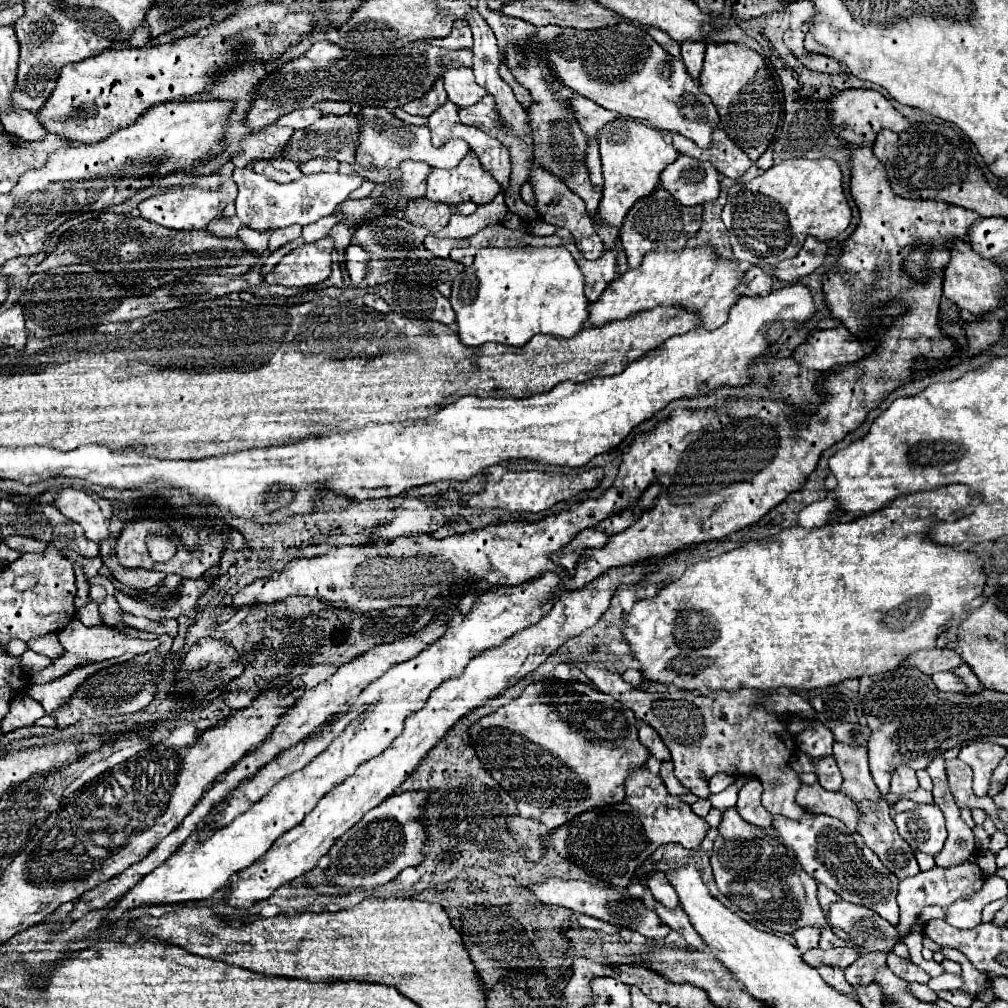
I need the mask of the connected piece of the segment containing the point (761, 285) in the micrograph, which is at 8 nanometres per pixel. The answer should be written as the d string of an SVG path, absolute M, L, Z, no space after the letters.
M749 267L743 275L743 287L739 287L739 291L743 291L743 297L767 295L771 291L773 281L775 279L771 275L765 275L761 267Z

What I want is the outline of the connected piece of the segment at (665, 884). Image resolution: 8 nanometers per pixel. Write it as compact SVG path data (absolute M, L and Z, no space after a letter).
M655 869L651 873L651 877L649 877L649 889L651 889L653 897L657 901L661 901L665 907L673 909L673 907L679 905L679 897L677 897L675 889L671 887L671 883L667 881L667 877L665 877L665 873L661 869Z

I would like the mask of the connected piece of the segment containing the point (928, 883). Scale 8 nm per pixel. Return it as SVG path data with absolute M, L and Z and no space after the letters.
M961 863L961 865L955 865L955 867L947 867L947 869L941 869L941 867L933 867L929 871L921 871L919 875L915 877L909 877L909 879L903 879L899 883L899 895L897 895L897 903L901 907L901 921L897 925L897 931L901 935L907 935L911 925L917 921L919 913L923 907L927 905L941 905L941 907L949 907L951 903L955 903L957 899L967 899L969 895L977 893L981 889L981 885L985 883L985 875L981 871L981 867L973 865L973 863Z

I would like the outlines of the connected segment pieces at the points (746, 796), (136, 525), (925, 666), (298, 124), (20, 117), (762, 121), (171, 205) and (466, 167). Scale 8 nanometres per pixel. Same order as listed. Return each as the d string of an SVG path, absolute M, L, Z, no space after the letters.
M757 779L747 781L739 791L737 811L747 823L759 825L763 829L771 829L771 815L761 805L761 793L763 793L763 787L761 787L761 783Z
M135 519L123 527L117 539L117 557L123 567L129 569L149 569L149 571L163 571L163 573L175 573L173 561L169 563L153 563L153 559L147 553L145 537L149 533L161 533L163 529L169 529L165 523L159 525L159 521L153 519Z
M925 649L917 651L907 659L907 665L927 673L935 675L939 671L951 671L963 663L961 655L953 649Z
M309 107L309 109L299 109L299 111L293 111L289 115L283 115L281 119L277 119L277 125L287 125L291 129L307 129L311 123L315 123L323 113L315 107Z
M11 111L11 115L3 117L3 127L7 133L17 135L19 139L27 139L27 141L43 141L43 137L47 135L45 127L41 127L37 115L33 115L31 111Z
M709 43L699 75L699 87L705 95L711 97L713 105L717 107L721 129L739 149L743 149L753 161L757 161L769 147L781 115L775 71L763 61L757 51L749 49L747 45Z
M233 179L225 181L223 187L217 191L207 191L207 189L199 189L199 187L183 187L183 189L167 191L163 195L143 201L139 205L139 211L141 211L143 219L159 223L169 229L205 229L215 217L219 217L219 213L225 209L225 205L234 203L237 193L238 188Z
M469 151L463 161L453 169L433 169L427 179L427 193L425 197L439 203L465 203L473 201L477 205L491 203L501 187L487 175L479 157Z

